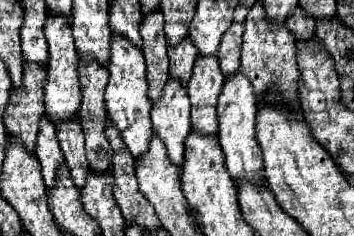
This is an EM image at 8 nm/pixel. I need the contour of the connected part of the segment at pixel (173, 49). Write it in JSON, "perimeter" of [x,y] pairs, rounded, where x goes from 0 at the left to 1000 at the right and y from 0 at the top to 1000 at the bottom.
{"perimeter":[[[523,157],[506,191],[477,191],[472,225],[477,225],[477,267],[483,267],[477,318],[506,335],[517,360],[528,360],[540,301],[545,301],[545,267],[551,267],[562,216],[540,182],[540,165]]]}

